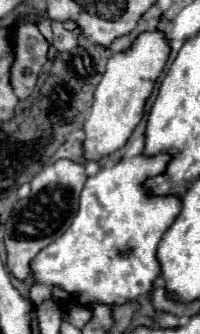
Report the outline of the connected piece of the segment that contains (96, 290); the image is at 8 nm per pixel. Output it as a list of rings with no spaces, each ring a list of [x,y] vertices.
[[[138,155],[92,175],[82,189],[80,209],[68,231],[32,259],[32,283],[70,293],[78,307],[92,303],[114,307],[146,295],[160,275],[156,249],[180,213],[180,199],[176,195],[152,197],[144,191],[144,181],[164,173],[168,161],[168,155]]]

